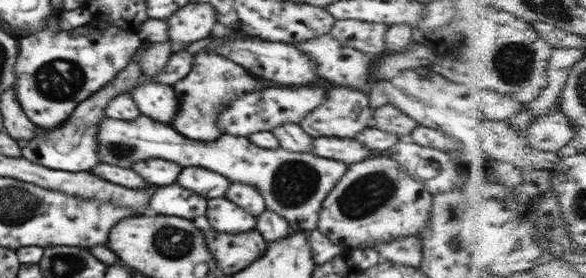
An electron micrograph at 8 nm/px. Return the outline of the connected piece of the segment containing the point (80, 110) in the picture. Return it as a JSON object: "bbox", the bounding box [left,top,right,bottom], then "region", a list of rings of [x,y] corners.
{"bbox":[22,58,143,173],"region":[[[130,58],[128,66],[120,70],[116,77],[110,81],[110,85],[106,84],[103,88],[94,92],[88,99],[80,102],[74,108],[69,118],[60,125],[60,127],[50,130],[48,135],[44,137],[36,137],[34,141],[30,141],[24,149],[22,155],[26,159],[38,165],[47,167],[48,169],[59,169],[62,171],[78,173],[92,172],[92,167],[100,165],[98,158],[98,129],[100,129],[100,121],[106,119],[106,105],[118,95],[124,94],[134,87],[134,83],[140,79],[143,74],[138,58]]]}

